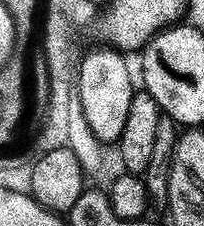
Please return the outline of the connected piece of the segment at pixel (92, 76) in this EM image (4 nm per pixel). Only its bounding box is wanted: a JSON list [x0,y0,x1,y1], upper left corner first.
[76,45,134,144]

